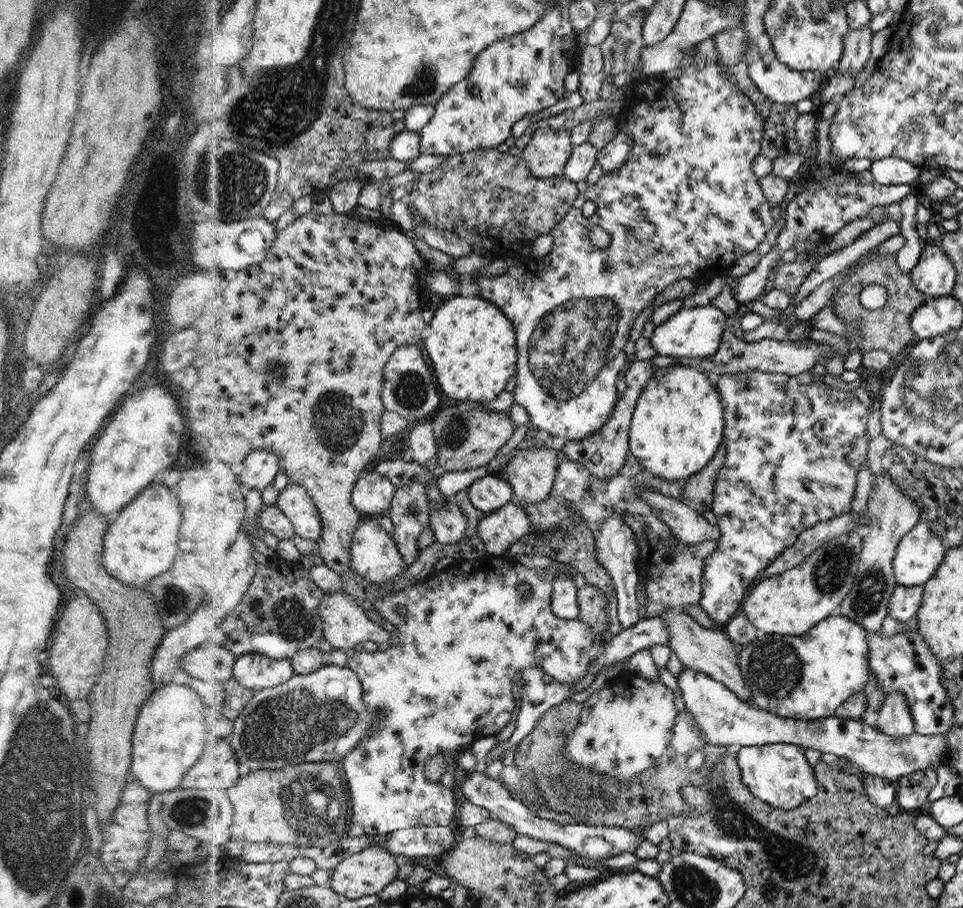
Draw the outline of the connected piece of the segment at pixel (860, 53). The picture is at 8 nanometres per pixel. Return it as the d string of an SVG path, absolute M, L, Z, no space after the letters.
M863 26L860 30L849 30L845 36L845 52L839 66L836 67L832 75L851 74L855 76L862 71L868 58L870 58L870 44L874 32Z

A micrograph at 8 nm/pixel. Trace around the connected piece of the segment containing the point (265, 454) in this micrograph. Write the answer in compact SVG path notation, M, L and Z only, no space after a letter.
M266 449L254 450L246 459L241 481L248 488L263 491L264 488L268 488L270 484L273 484L280 472L283 472L283 470L278 453Z

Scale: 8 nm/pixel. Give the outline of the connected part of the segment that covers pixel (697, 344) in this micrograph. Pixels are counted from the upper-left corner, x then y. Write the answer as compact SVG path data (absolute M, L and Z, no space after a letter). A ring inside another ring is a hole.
M708 304L696 308L681 308L666 322L658 324L650 338L652 346L660 356L709 357L716 352L727 327L727 316L717 307Z

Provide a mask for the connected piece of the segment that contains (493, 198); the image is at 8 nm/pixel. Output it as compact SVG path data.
M493 147L450 156L449 160L434 172L421 173L410 186L408 203L413 209L416 221L456 232L458 238L470 243L474 250L478 251L494 250L494 244L498 242L500 246L496 250L506 250L506 246L514 244L516 240L526 242L530 240L537 243L542 234L550 234L561 223L579 196L575 182L562 175L547 179L536 178L521 156L514 156L509 152L503 153Z

